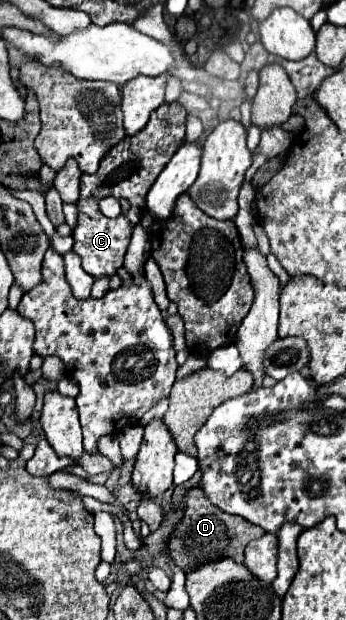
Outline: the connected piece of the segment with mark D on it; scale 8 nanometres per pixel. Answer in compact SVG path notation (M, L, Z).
M195 487L187 493L187 509L183 513L183 519L177 523L167 547L171 551L171 557L175 559L175 563L183 569L187 567L195 567L199 563L207 563L207 561L215 561L215 559L223 559L225 557L231 557L235 559L237 563L243 563L245 559L245 547L249 541L261 537L265 531L249 521L245 521L243 517L237 517L237 515L229 515L229 513L223 513L221 509L217 509L207 497L205 493Z

